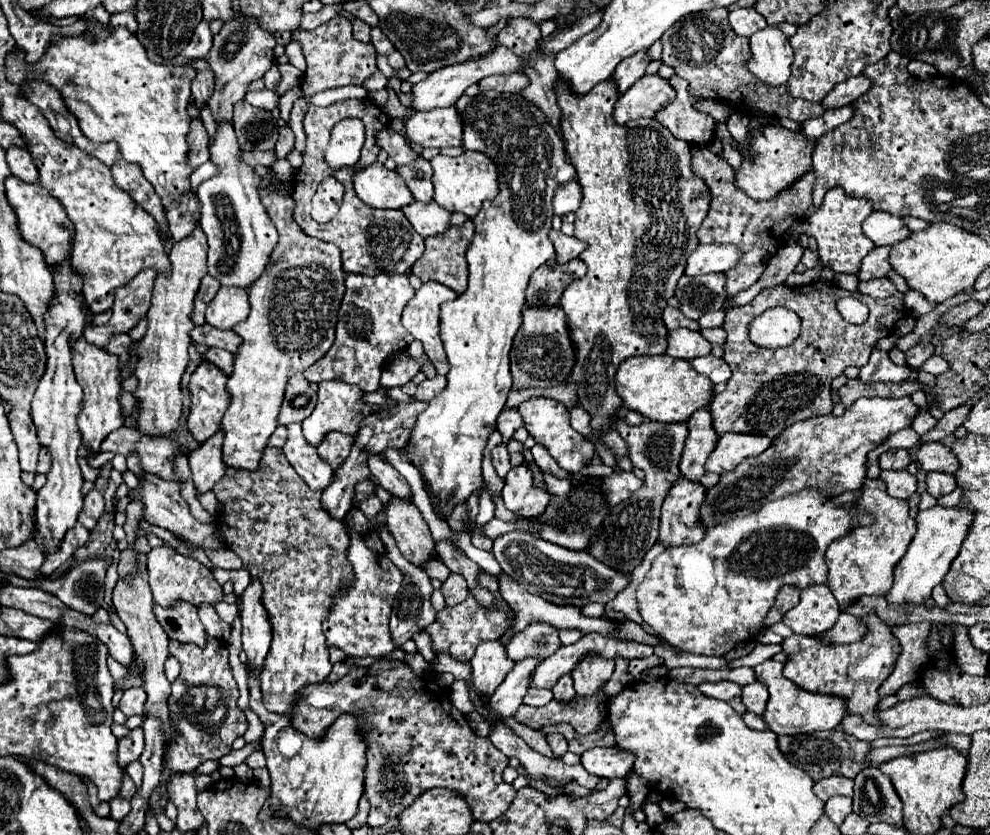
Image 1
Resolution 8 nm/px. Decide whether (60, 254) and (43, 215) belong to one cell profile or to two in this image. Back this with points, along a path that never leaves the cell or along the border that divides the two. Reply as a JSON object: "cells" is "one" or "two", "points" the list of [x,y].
{"cells":"one","points":[[64,247],[60,237]]}

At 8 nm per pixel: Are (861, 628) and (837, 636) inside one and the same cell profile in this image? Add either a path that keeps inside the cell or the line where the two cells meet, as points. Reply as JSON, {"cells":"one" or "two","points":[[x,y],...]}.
{"cells":"one","points":[[849,635]]}

